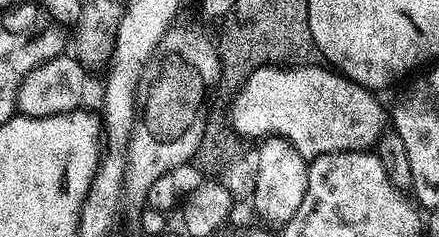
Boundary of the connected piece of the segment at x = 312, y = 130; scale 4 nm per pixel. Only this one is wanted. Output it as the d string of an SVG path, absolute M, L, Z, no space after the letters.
M267 65L253 72L234 95L232 109L230 107L230 122L242 137L273 135L288 139L294 149L298 149L298 153L302 153L302 157L309 161L335 151L366 151L375 148L376 142L390 123L386 107L384 111L383 105L372 95L375 94L369 88L358 85L339 71L324 65Z

